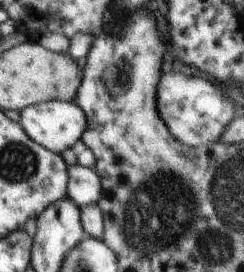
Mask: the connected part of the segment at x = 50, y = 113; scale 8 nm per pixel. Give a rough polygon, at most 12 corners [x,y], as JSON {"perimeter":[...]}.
{"perimeter":[[44,101],[18,124],[38,144],[62,153],[87,122],[75,103]]}

